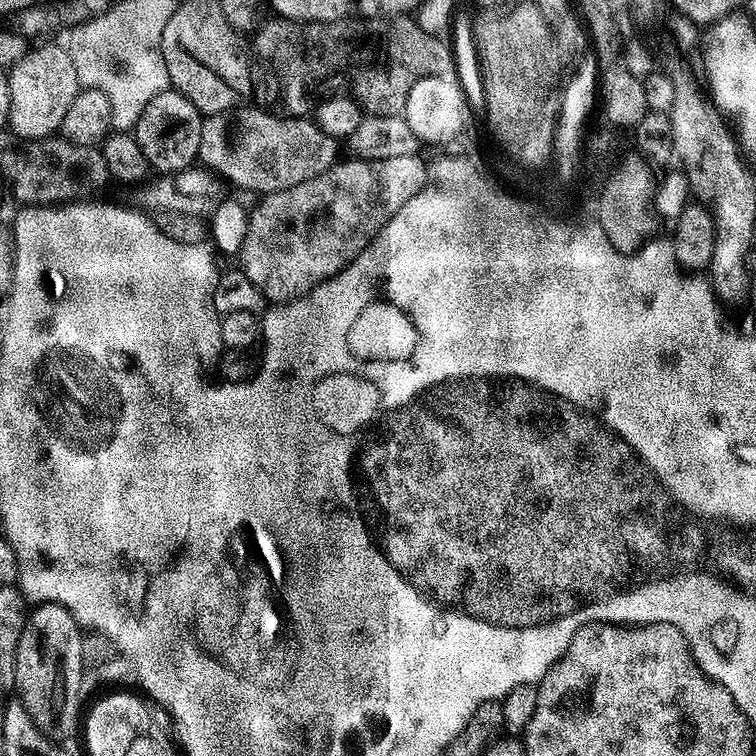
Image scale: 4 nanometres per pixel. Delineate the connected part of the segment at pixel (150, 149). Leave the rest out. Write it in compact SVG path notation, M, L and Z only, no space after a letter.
M169 90L158 94L158 98L154 98L146 110L142 110L142 118L138 118L134 135L138 146L142 146L142 154L146 154L149 165L157 173L171 174L191 168L197 163L203 121L204 116L181 92Z

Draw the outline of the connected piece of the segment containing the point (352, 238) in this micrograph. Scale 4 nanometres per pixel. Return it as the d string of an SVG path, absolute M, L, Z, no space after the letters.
M419 155L402 158L382 158L381 160L341 159L330 170L318 174L290 190L278 190L259 197L260 205L248 213L248 225L244 241L240 244L239 267L262 290L265 301L283 302L296 300L322 282L334 279L344 268L366 250L374 237L422 190L428 183L429 165L420 161Z

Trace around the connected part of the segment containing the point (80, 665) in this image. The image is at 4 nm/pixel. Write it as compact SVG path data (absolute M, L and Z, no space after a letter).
M41 604L39 606L33 607L31 611L27 613L26 619L24 621L24 629L22 630L22 638L18 642L18 658L16 659L16 687L15 691L20 692L18 696L19 703L23 704L24 708L30 714L33 724L40 729L41 732L45 734L53 734L52 732L64 732L72 723L79 721L82 716L82 708L80 712L80 683L84 680L84 675L86 675L86 669L84 663L82 662L82 642L80 637L82 635L82 629L79 624L77 624L76 619L64 609L61 604Z

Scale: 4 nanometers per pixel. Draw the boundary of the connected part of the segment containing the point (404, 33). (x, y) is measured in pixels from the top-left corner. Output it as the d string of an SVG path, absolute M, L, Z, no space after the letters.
M404 14L363 22L356 18L311 22L272 18L269 24L259 25L255 36L255 103L265 112L284 116L307 117L319 101L341 92L351 96L367 115L398 116L414 82L443 76L454 68L453 49Z

